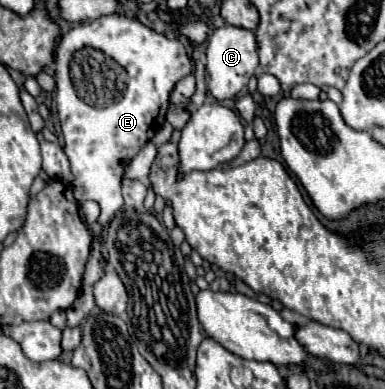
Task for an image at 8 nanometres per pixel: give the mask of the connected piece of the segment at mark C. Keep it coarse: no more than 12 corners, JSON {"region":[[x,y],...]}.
{"region":[[215,28],[207,94],[235,98],[259,66],[255,34]]}

